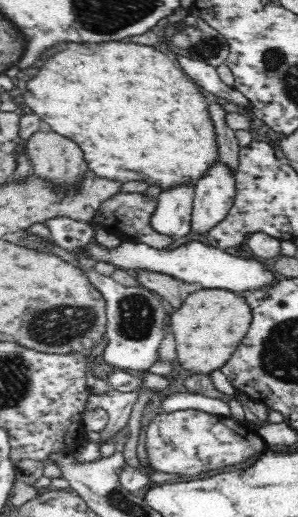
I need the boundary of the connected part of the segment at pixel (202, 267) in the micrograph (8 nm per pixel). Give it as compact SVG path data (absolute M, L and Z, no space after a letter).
M196 240L185 246L176 248L172 252L163 249L154 249L146 244L125 242L122 247L110 251L104 249L100 245L87 247L88 256L106 261L114 265L122 266L122 268L150 269L152 271L168 274L177 280L189 282L198 282L202 284L204 289L226 289L229 291L243 291L249 288L261 287L269 285L276 281L269 271L262 268L257 258L244 259L239 256L230 256L225 251L208 247Z

